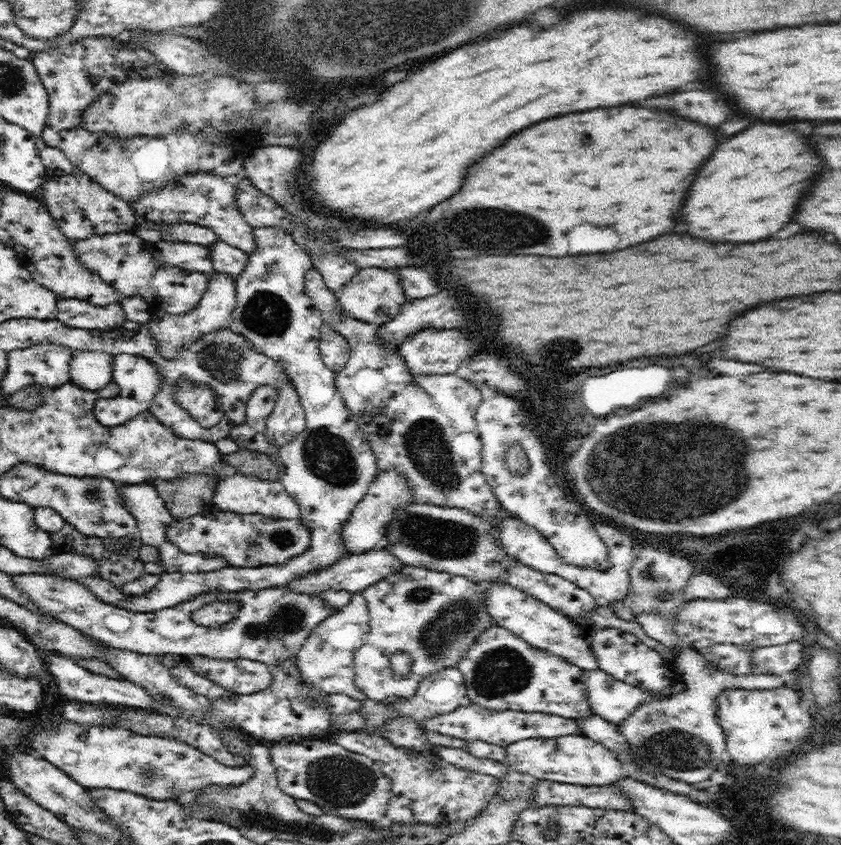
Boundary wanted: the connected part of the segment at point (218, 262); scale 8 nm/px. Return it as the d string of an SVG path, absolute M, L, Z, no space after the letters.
M218 239L212 246L213 268L218 272L240 278L251 261L251 254Z

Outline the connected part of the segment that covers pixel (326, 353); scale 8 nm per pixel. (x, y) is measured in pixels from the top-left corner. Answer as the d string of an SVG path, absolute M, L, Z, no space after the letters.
M326 324L321 326L319 351L325 365L335 373L342 370L350 356L347 340Z

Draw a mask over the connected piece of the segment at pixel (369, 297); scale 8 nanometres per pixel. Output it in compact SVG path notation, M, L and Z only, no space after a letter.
M362 267L356 276L337 294L340 306L354 316L374 324L386 324L398 316L403 304L410 300L403 287L399 269L386 267Z

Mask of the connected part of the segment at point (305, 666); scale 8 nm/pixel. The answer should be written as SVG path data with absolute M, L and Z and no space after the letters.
M362 591L352 592L348 604L340 609L334 616L326 618L318 628L308 637L304 646L294 658L298 676L302 684L326 694L342 692L352 698L366 698L354 684L354 665L352 652L362 646L370 628L369 609L367 600Z

